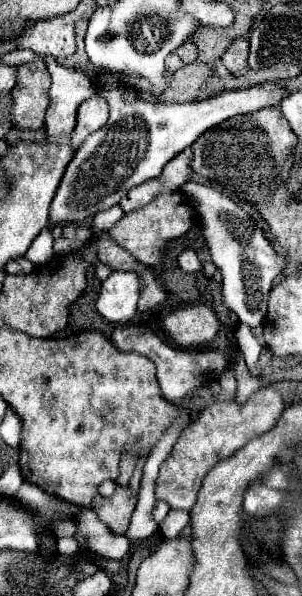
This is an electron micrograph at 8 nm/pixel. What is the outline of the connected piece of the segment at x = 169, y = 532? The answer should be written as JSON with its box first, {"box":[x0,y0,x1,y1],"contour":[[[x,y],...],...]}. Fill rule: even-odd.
{"box":[160,509,190,539],"contour":[[[170,509],[168,515],[166,515],[166,519],[160,523],[160,533],[166,539],[178,537],[188,521],[190,521],[190,515],[186,511],[182,511],[182,509]]]}

